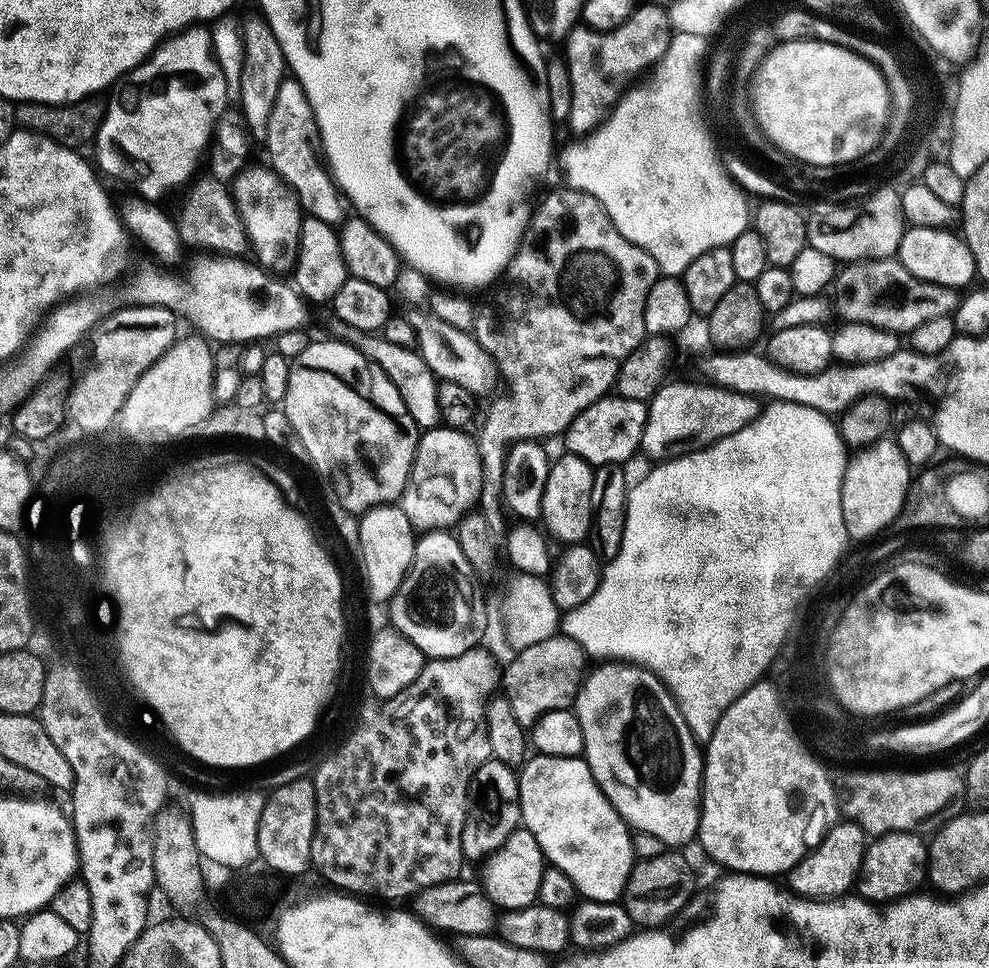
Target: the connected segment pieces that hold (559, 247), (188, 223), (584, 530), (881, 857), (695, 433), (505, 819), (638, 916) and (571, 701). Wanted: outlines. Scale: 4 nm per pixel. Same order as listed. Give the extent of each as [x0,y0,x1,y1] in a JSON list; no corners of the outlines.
[[472,186,661,538],[175,174,250,257],[540,451,596,546],[854,832,928,902],[640,380,762,461],[462,758,521,861],[622,850,697,929],[504,634,586,730]]

